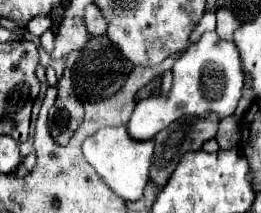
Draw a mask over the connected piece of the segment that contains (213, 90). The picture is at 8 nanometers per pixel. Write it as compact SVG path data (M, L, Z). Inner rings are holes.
M204 32L198 42L190 44L190 48L174 62L174 82L164 98L144 98L136 104L128 132L132 140L152 140L160 130L168 128L174 120L182 116L204 118L216 114L220 120L232 116L236 112L238 100L242 96L244 74L238 56L238 48L232 40L222 40L216 32Z

